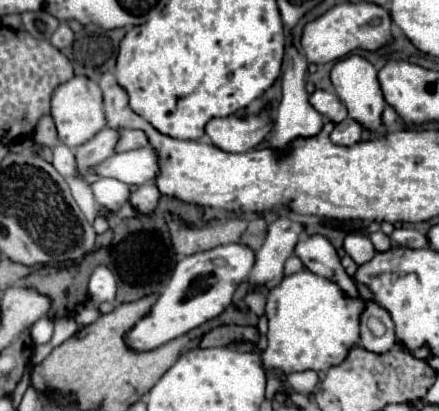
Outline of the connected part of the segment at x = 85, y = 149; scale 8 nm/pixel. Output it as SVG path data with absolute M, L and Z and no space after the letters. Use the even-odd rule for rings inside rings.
M105 127L103 131L99 131L99 135L89 139L87 143L75 147L73 153L75 153L79 177L83 177L85 173L91 173L91 167L95 167L95 163L109 159L115 153L117 139L119 139L119 131Z

